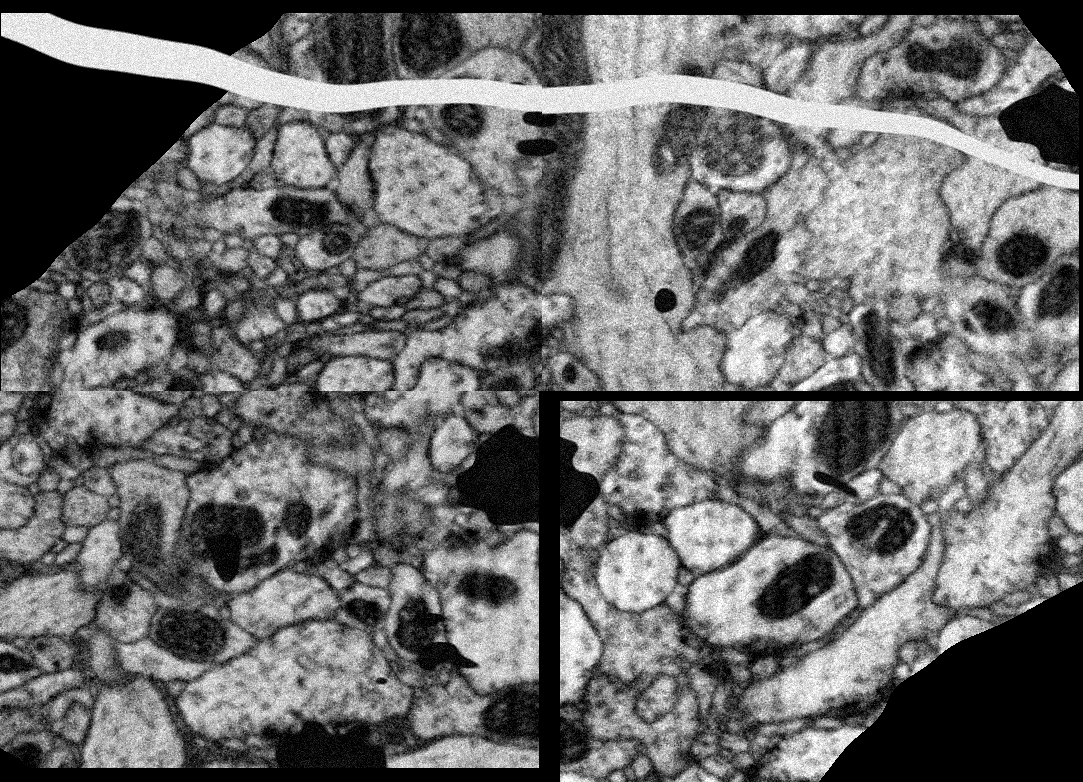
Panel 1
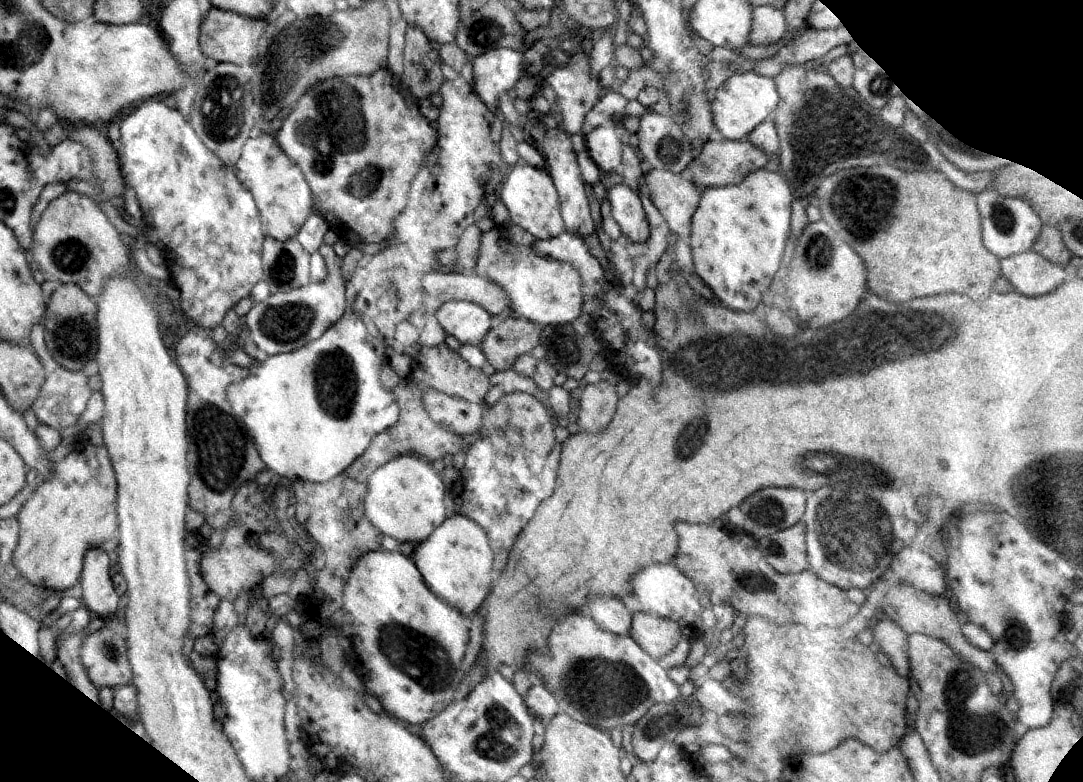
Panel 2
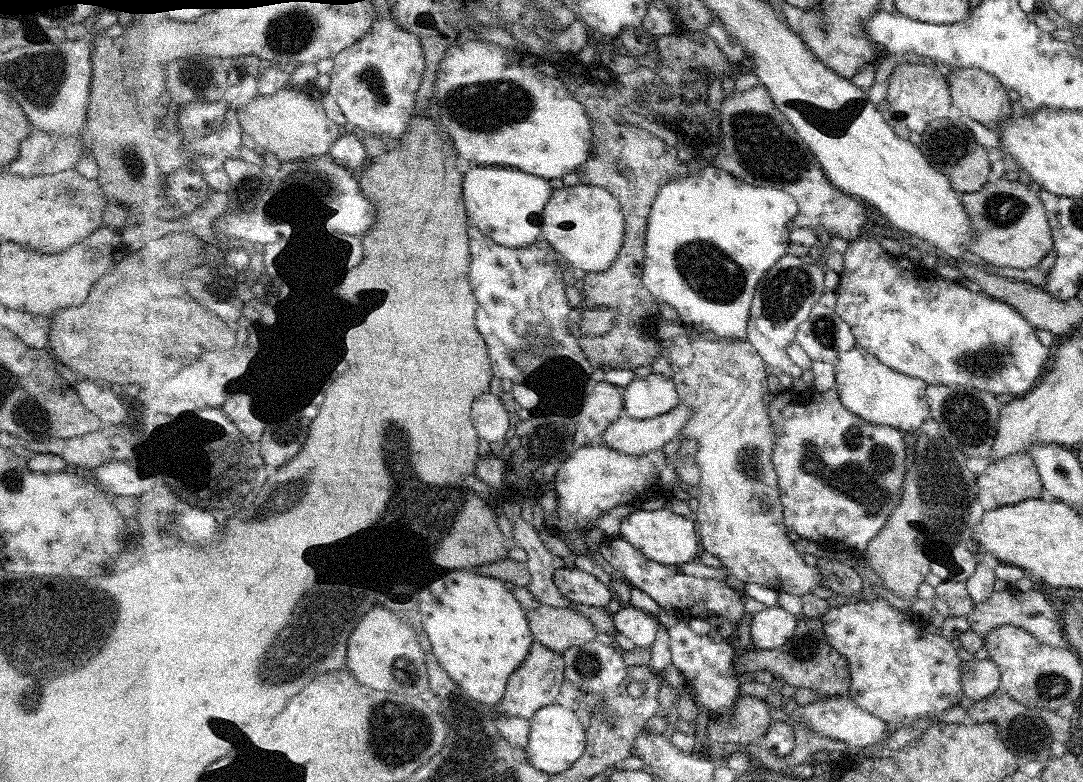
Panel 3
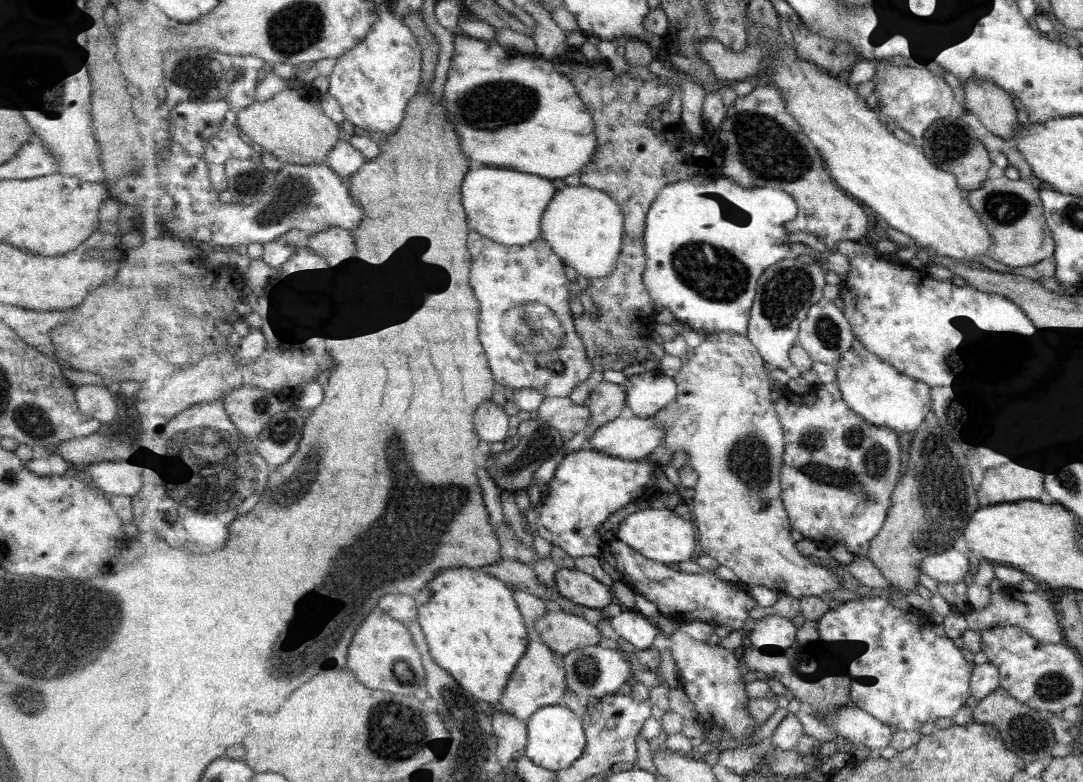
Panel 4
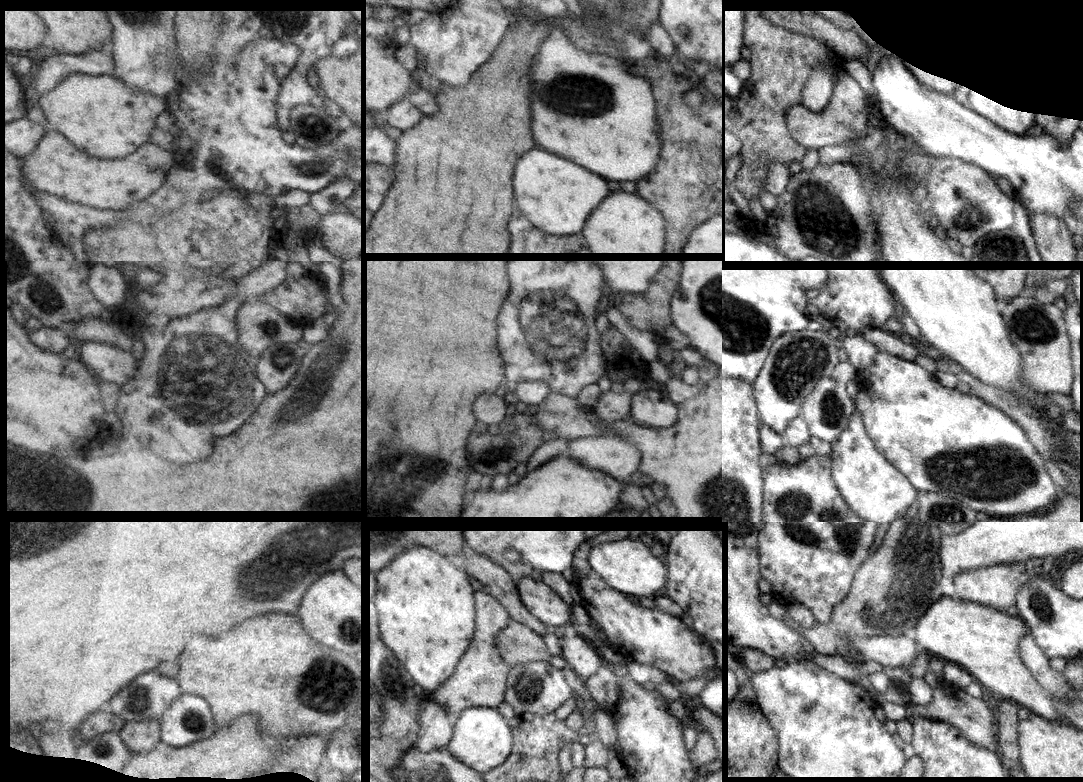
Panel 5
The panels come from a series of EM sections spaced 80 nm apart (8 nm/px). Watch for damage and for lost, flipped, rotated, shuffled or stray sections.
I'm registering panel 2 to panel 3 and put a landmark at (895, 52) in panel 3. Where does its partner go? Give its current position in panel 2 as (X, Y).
(55, 446)

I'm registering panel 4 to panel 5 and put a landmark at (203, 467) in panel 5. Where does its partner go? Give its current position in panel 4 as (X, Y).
(227, 556)

